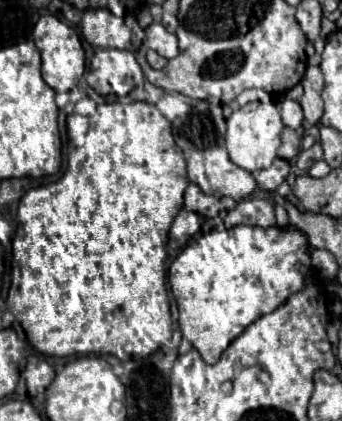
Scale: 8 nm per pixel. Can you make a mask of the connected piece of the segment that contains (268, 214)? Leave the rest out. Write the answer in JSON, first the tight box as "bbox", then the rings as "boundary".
{"bbox":[224,198,274,228],"boundary":[[[246,198],[234,210],[230,210],[224,218],[226,228],[248,224],[248,226],[274,226],[274,206],[266,198]]]}

